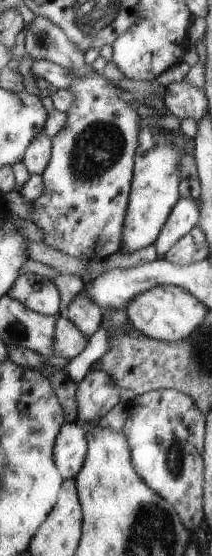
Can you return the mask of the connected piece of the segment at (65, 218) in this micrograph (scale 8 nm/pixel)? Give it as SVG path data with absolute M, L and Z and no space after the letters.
M35 16L35 18L33 18L33 22L31 22L31 24L27 24L27 26L24 27L24 30L25 34L27 35L27 38L25 38L27 54L33 59L33 61L44 59L45 61L56 63L57 65L66 67L67 69L72 69L76 72L76 80L68 89L75 93L76 98L71 108L69 108L69 110L67 110L65 113L67 116L65 126L63 126L63 128L61 128L61 130L59 130L59 132L52 137L52 159L48 165L48 169L46 169L41 175L44 181L45 191L40 198L37 198L37 200L33 202L35 205L35 210L33 210L32 218L27 220L31 220L44 230L45 238L43 241L47 245L60 249L66 254L69 254L71 257L79 258L83 262L91 261L93 259L105 260L108 257L112 257L113 254L119 252L123 246L124 225L128 215L128 205L131 201L131 191L133 188L132 179L134 178L135 174L135 157L138 146L138 138L141 130L139 120L141 118L135 112L135 110L131 108L130 104L126 103L121 90L113 87L112 82L107 80L103 74L98 74L91 68L91 66L87 65L84 62L85 52L81 51L75 43L71 42L71 40L69 40L69 36L65 35L65 32L59 26L56 26L55 23L51 22L49 18Z

